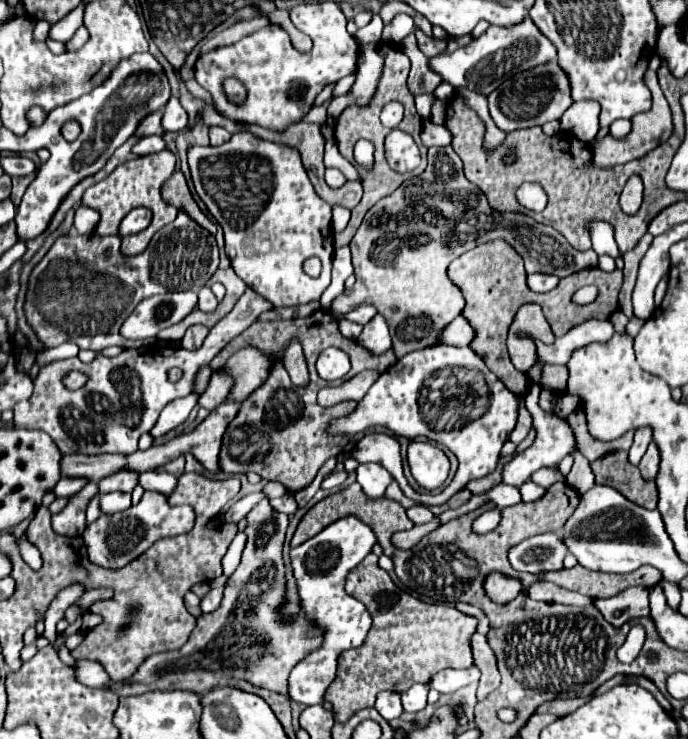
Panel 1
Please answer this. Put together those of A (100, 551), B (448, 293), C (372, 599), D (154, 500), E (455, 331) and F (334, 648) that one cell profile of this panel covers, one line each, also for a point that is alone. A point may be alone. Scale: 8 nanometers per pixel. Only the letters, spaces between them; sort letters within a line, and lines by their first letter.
A D
B
C
E
F

